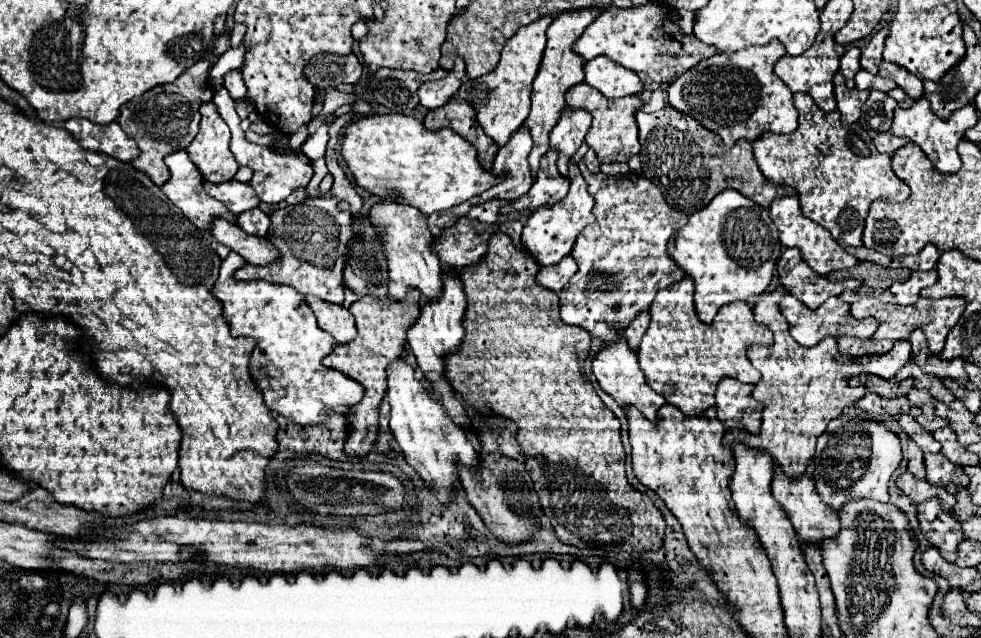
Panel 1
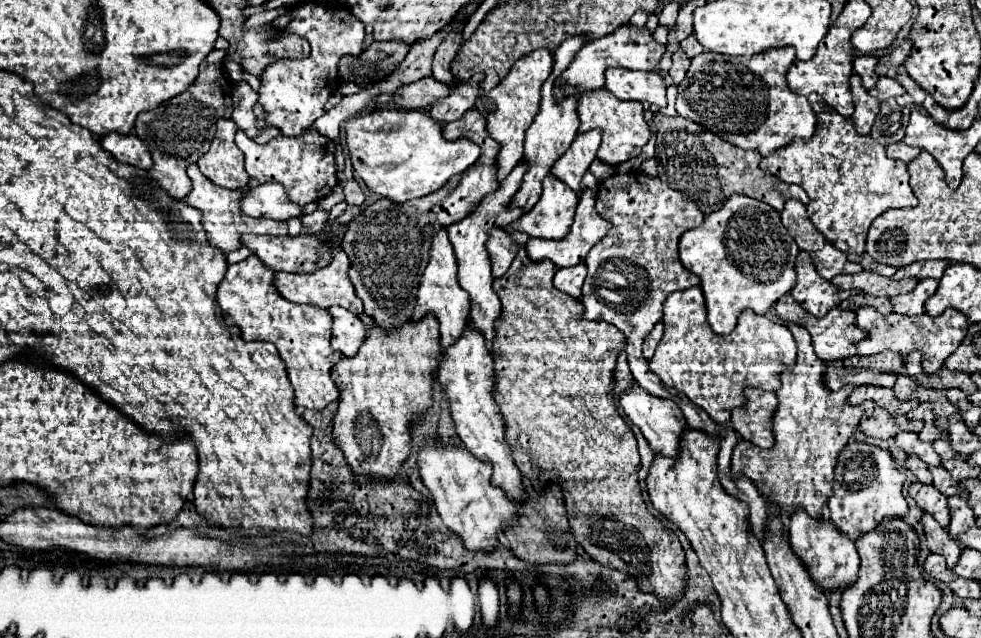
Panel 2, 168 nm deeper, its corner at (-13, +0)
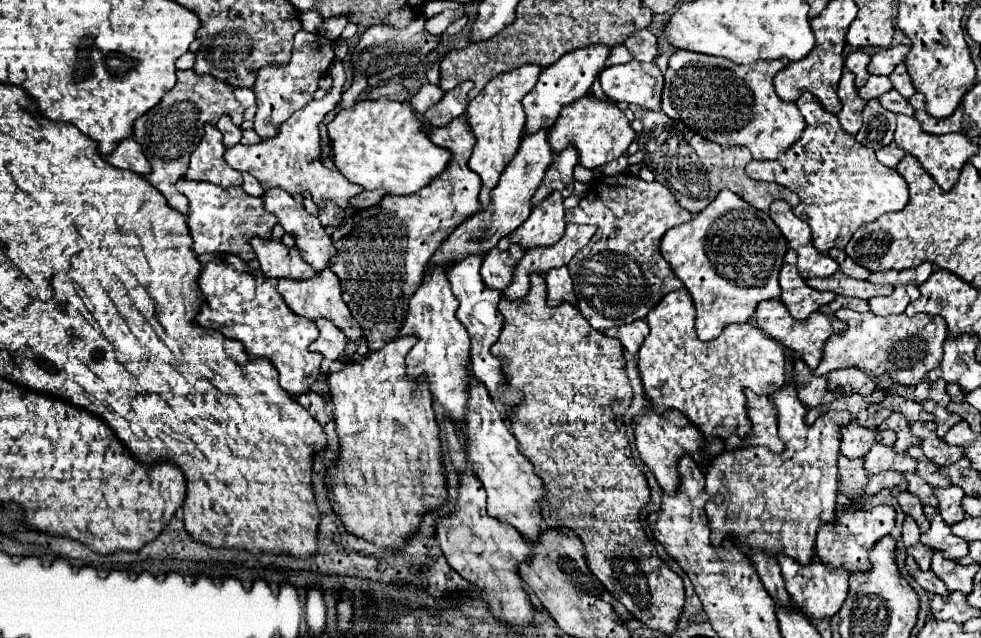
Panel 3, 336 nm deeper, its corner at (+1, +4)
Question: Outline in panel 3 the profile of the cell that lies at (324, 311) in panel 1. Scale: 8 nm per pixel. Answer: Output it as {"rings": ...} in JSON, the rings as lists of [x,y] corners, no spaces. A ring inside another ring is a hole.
{"rings":[[[318,318],[316,326],[320,330],[320,336],[308,346],[308,350],[320,352],[328,360],[338,360],[346,348],[346,336],[326,318]]]}

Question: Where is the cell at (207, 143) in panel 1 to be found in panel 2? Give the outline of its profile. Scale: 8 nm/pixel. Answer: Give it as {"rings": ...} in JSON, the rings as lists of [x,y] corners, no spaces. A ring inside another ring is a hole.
{"rings":[[[220,118],[210,150],[198,160],[200,172],[214,184],[230,190],[242,190],[248,184],[244,158],[234,142],[238,126],[230,118]]]}

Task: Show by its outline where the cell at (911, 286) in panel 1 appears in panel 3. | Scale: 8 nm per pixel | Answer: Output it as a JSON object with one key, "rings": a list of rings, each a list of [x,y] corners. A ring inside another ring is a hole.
{"rings":[[[896,286],[890,296],[872,298],[868,300],[870,310],[876,316],[888,316],[888,314],[902,314],[910,302],[914,302],[920,296],[918,286]]]}

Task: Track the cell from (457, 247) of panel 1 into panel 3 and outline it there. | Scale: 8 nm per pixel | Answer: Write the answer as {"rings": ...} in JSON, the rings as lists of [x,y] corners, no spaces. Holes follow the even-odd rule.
{"rings":[[[512,244],[508,252],[500,252],[498,248],[490,250],[482,262],[482,282],[492,290],[506,290],[512,284],[514,268],[522,256],[524,250],[518,244]]]}

